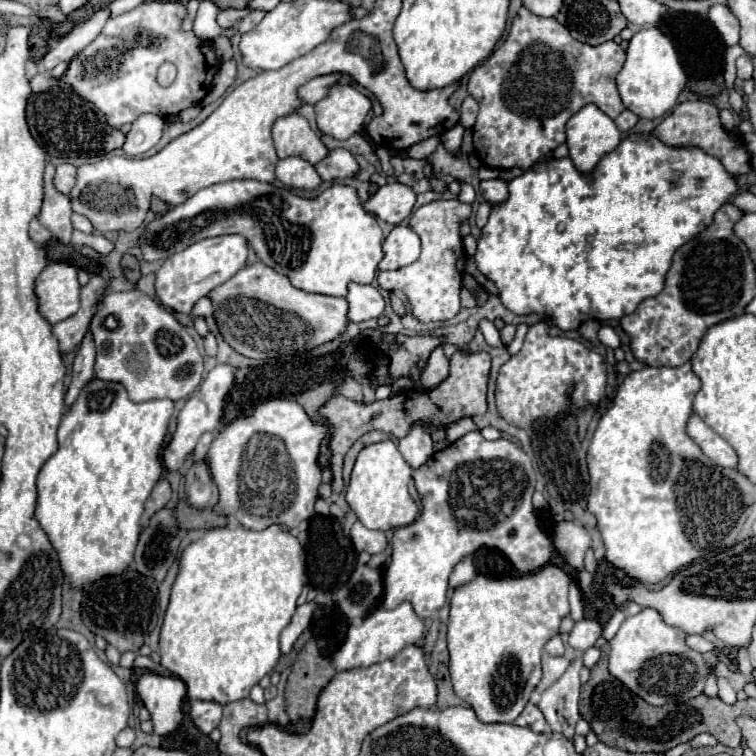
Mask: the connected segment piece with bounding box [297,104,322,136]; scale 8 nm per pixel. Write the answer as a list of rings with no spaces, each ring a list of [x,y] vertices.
[[[305,104],[297,111],[297,113],[307,118],[313,131],[317,135],[322,136],[322,133],[319,132],[319,129],[317,128],[314,105]]]

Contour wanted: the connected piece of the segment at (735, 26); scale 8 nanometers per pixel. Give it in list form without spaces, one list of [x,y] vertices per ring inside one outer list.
[[[713,6],[707,14],[707,18],[713,22],[713,26],[719,30],[725,46],[735,46],[739,44],[739,22],[731,14],[727,6]]]

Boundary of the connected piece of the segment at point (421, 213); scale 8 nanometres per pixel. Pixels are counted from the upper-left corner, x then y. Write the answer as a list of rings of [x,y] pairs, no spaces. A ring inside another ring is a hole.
[[[435,200],[419,206],[411,218],[409,226],[421,238],[421,256],[417,262],[391,272],[379,272],[377,282],[381,288],[399,288],[405,292],[411,304],[411,312],[421,322],[445,322],[451,320],[461,310],[461,286],[465,270],[465,250],[461,224],[471,218],[471,204],[461,200]]]

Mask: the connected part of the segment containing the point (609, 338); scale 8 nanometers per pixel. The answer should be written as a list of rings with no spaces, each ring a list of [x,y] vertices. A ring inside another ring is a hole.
[[[603,326],[599,330],[599,340],[605,344],[605,346],[611,346],[611,348],[617,348],[619,346],[619,336],[617,332],[611,328],[611,326]]]

